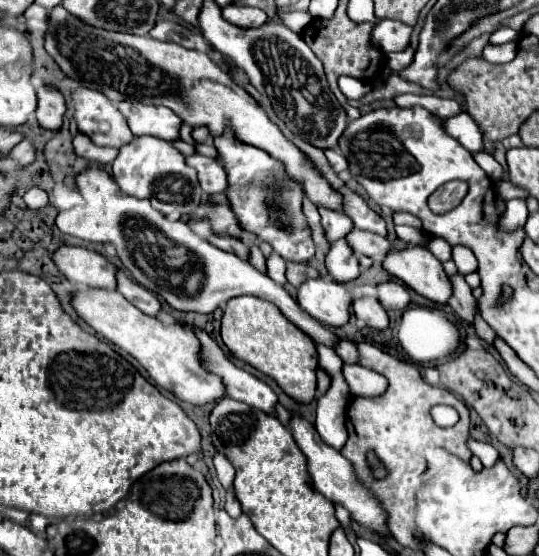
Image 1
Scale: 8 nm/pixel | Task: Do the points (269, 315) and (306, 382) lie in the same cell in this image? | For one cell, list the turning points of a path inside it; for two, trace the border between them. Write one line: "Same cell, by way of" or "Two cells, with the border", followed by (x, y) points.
Same cell, by way of (285, 360)

